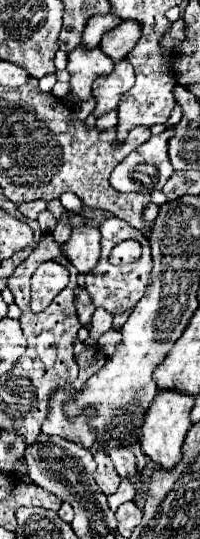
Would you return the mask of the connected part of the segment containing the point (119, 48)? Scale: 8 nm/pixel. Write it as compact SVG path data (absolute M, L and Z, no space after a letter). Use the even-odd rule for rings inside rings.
M121 22L119 26L115 26L115 30L109 30L107 34L103 34L99 48L113 62L121 62L127 56L127 52L137 44L139 36L141 32L137 22Z

